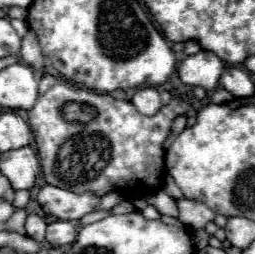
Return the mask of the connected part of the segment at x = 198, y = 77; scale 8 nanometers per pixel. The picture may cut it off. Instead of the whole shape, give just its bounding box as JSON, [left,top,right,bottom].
[177,50,225,92]

